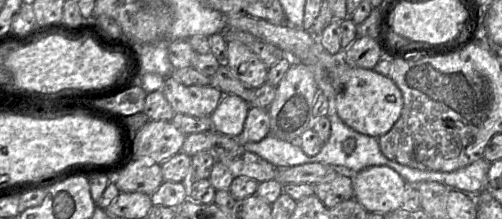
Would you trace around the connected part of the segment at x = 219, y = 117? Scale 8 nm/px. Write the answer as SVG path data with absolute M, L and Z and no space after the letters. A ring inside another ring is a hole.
M225 94L210 115L212 129L218 133L238 138L243 131L250 104L234 94Z

